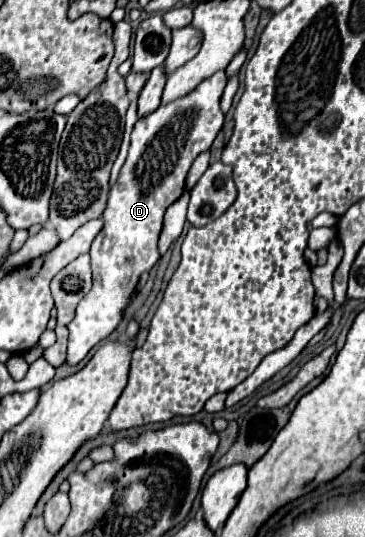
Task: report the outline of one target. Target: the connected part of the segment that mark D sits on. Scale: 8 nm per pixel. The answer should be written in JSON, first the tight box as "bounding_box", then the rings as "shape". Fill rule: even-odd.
{"bounding_box":[67,72,225,364],"shape":[[[217,72],[203,80],[191,94],[159,106],[153,114],[137,120],[131,134],[129,156],[117,182],[109,190],[107,208],[103,212],[105,224],[89,250],[93,288],[79,302],[77,314],[68,325],[67,364],[79,364],[95,344],[105,340],[121,324],[125,310],[133,302],[141,274],[157,264],[157,238],[163,214],[183,194],[185,176],[195,156],[209,150],[225,122],[225,114],[219,108],[225,84],[225,72]]]}

